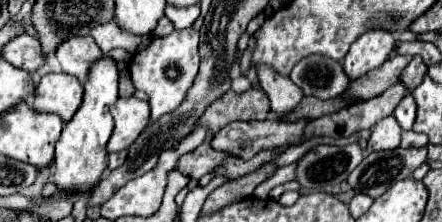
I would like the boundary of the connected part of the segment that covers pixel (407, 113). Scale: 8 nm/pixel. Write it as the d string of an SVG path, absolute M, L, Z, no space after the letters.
M411 94L405 96L405 98L397 104L393 116L397 118L397 122L399 122L399 126L401 126L403 130L411 130L411 126L413 126L413 122L415 122L415 100L413 100Z

